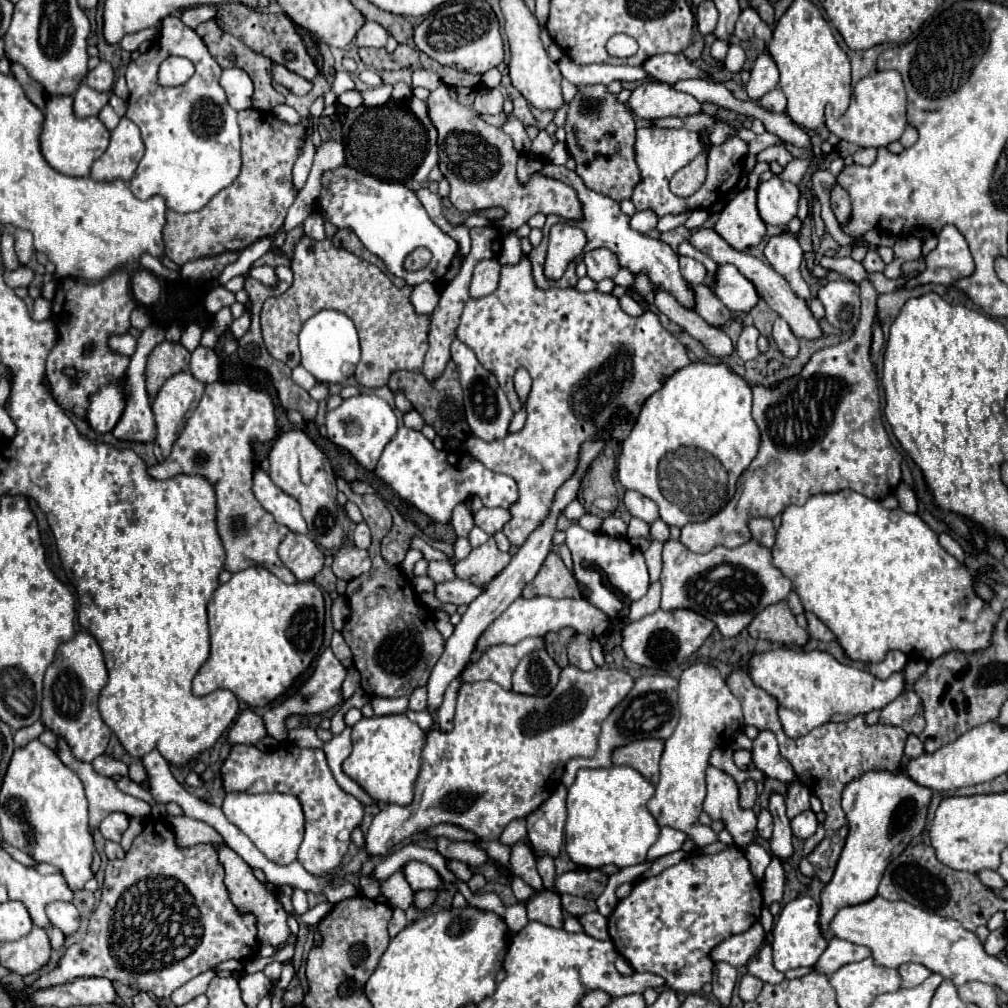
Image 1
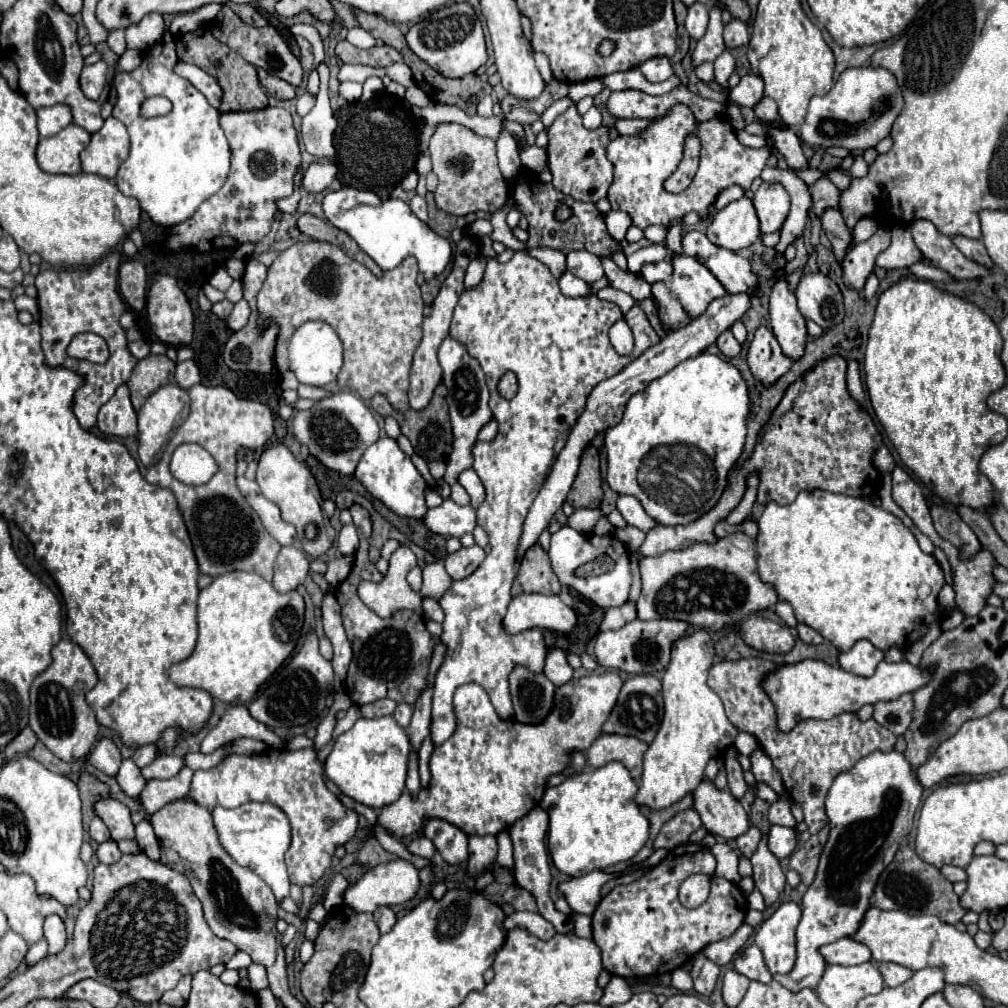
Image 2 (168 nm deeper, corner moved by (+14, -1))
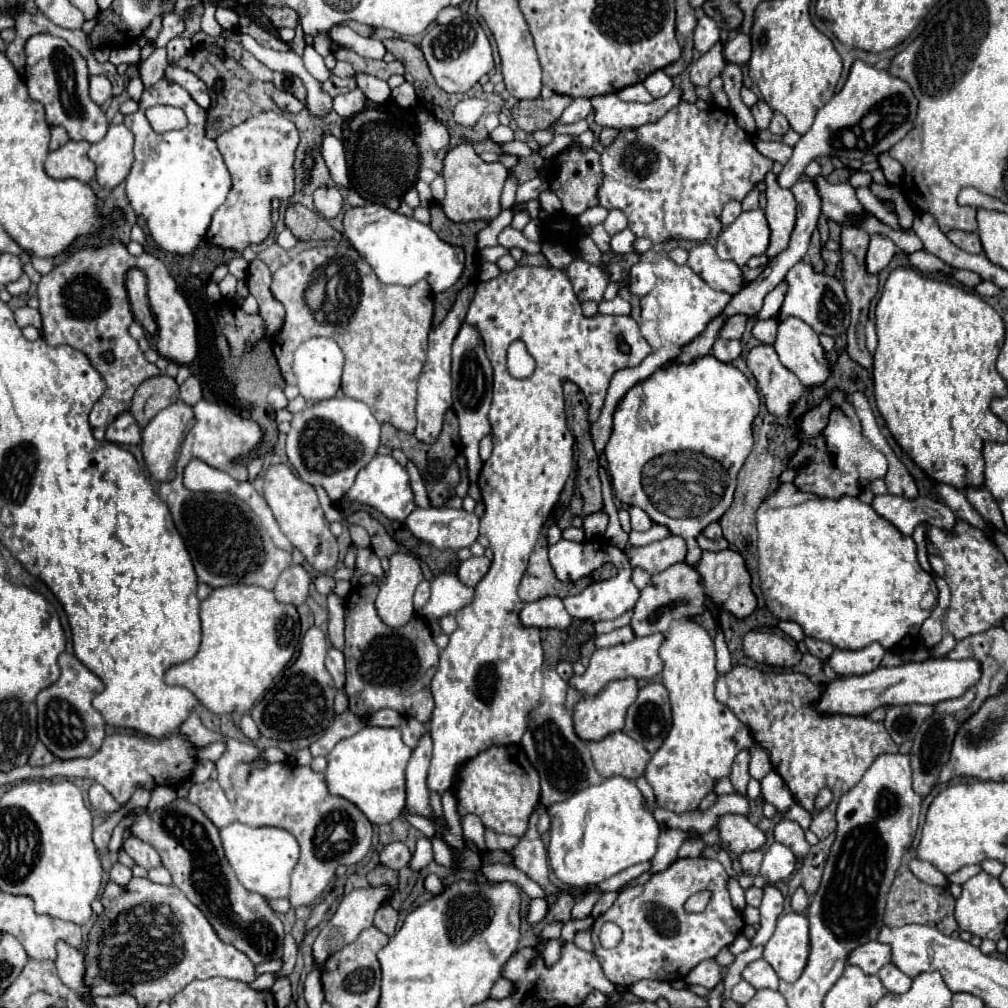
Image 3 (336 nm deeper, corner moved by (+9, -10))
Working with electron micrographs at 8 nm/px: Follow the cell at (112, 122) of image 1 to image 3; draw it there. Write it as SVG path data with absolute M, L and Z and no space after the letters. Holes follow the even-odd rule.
M47 32L35 34L25 44L25 82L29 96L45 106L49 126L63 126L71 140L99 142L107 134L107 118L103 110L89 98L89 72L83 56L69 46L67 40Z

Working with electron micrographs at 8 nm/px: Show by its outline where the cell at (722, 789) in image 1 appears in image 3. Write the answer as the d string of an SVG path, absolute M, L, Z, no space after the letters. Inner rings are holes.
M723 814L717 820L717 828L723 848L737 856L749 850L759 850L765 844L765 834L757 826L753 826L747 816Z

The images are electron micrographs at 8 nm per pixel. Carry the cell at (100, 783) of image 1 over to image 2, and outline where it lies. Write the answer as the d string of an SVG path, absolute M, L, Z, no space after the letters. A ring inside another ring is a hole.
M102 799L94 805L96 815L106 823L114 841L134 839L134 823L126 805L116 799Z

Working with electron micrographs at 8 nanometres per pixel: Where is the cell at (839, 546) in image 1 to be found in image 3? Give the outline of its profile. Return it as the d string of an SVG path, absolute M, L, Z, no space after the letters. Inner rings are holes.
M779 484L779 488L759 506L757 510L757 532L759 532L759 542L757 542L757 556L759 559L759 578L761 578L761 590L767 600L767 608L779 618L779 620L795 620L805 636L825 640L833 644L839 650L853 650L853 648L865 648L865 644L879 642L885 650L895 650L899 646L913 646L917 644L919 630L923 622L929 618L932 610L937 605L937 586L935 580L929 572L925 572L919 562L917 562L917 550L913 548L913 538L901 534L889 520L883 516L877 516L873 512L871 504L861 502L859 498L841 498L841 500L829 500L821 496L813 496L807 492L799 492L793 484Z

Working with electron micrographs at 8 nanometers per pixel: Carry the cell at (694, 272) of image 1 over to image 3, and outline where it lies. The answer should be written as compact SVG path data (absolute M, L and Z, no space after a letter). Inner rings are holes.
M639 262L631 268L629 272L631 276L631 286L629 290L637 296L645 296L653 290L653 286L657 284L657 276L653 274L653 264L651 262Z

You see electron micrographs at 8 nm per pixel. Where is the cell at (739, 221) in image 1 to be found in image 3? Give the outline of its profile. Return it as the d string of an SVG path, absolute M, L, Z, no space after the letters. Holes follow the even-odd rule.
M763 210L741 212L741 216L727 226L717 238L717 254L721 260L733 260L745 266L749 258L759 256L769 246L769 226Z

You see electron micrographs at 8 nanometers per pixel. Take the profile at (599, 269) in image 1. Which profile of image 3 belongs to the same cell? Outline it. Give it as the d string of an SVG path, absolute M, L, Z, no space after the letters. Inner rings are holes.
M575 258L567 268L567 276L581 302L583 300L595 300L595 302L603 300L603 292L605 292L609 278L599 266L593 266L585 262L583 258Z

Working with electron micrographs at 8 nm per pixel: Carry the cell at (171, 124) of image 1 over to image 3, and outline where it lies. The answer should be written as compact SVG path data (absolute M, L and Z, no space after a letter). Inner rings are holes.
M163 76L159 82L143 90L139 110L135 114L127 114L123 124L135 136L135 164L125 180L131 208L137 216L147 220L153 240L163 250L173 254L189 254L203 240L213 212L225 202L231 190L231 176L223 154L219 152L215 140L205 134L207 110L203 110L183 86L169 82ZM157 104L181 108L187 114L187 126L165 134L153 132L145 118L145 110Z

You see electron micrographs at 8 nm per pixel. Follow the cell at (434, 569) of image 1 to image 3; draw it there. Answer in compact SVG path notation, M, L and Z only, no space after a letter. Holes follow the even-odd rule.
M439 574L431 580L431 598L423 606L421 616L433 622L447 614L459 612L473 600L473 588L461 584L455 574Z

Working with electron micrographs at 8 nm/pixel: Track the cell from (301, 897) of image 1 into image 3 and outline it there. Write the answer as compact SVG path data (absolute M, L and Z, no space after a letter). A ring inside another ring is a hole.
M233 822L221 828L221 840L225 856L245 888L249 888L251 892L259 892L269 900L289 896L289 876L299 860L299 844L291 832L275 826L253 828L241 822Z

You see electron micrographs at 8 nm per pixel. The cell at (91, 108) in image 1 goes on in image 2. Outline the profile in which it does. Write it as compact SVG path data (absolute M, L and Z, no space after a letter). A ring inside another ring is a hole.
M52 105L46 109L38 109L36 115L38 115L38 131L42 137L52 137L72 123L72 113L66 105Z

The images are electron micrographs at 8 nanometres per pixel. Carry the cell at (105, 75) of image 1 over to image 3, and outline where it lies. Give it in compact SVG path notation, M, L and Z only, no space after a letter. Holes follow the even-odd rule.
M91 76L91 100L95 104L103 104L111 98L111 82L107 76Z

